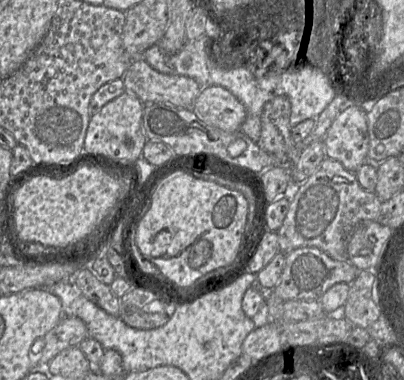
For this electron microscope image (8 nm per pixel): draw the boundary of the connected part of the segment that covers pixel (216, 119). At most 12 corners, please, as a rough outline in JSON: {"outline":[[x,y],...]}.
{"outline":[[218,85],[202,88],[192,110],[206,124],[240,130],[244,105]]}

